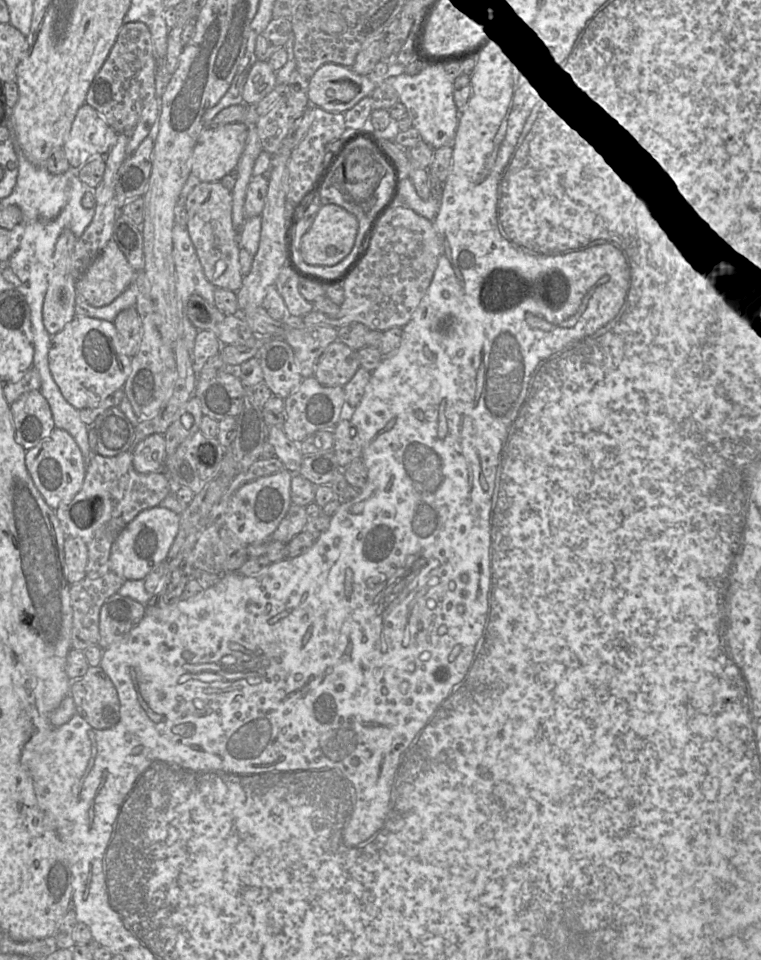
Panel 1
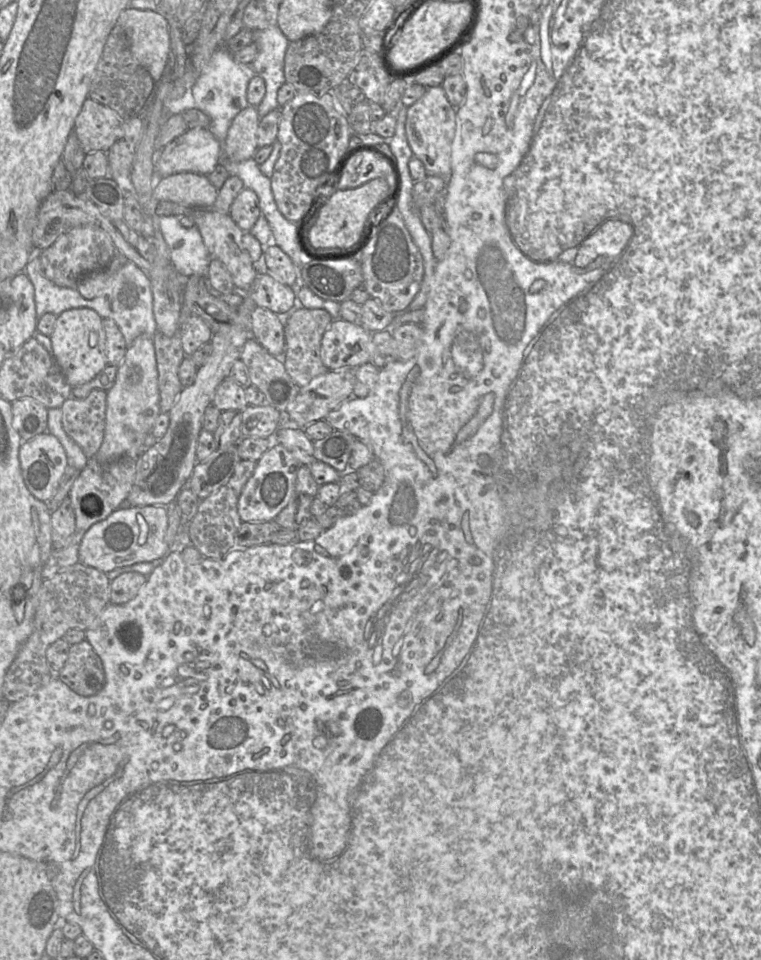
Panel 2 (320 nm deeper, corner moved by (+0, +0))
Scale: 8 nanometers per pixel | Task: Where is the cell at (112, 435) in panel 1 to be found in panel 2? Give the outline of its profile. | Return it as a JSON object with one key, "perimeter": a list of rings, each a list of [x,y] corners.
{"perimeter":[[[92,390],[84,399],[73,396],[61,406],[62,426],[66,434],[83,450],[88,458],[94,458],[105,435],[107,391]]]}

